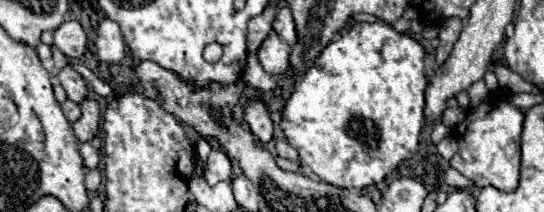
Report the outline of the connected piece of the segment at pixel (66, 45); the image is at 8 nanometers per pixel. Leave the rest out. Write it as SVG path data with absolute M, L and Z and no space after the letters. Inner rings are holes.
M70 20L54 30L54 46L68 58L82 58L86 50L86 34L80 22Z

